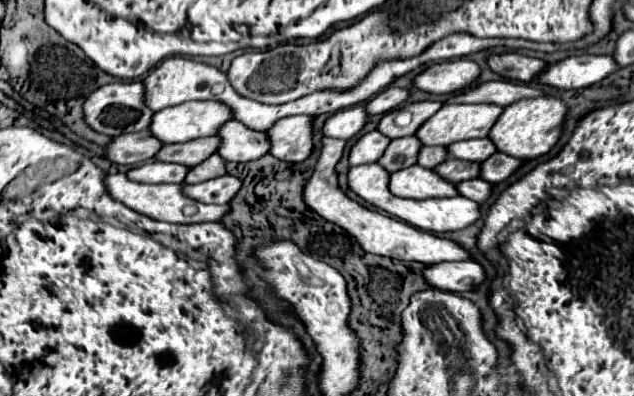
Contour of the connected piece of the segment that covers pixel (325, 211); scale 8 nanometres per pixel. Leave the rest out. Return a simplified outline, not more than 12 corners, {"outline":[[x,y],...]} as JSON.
{"outline":[[321,140],[303,200],[365,252],[469,260],[451,240],[367,210],[339,190],[343,140]]}

